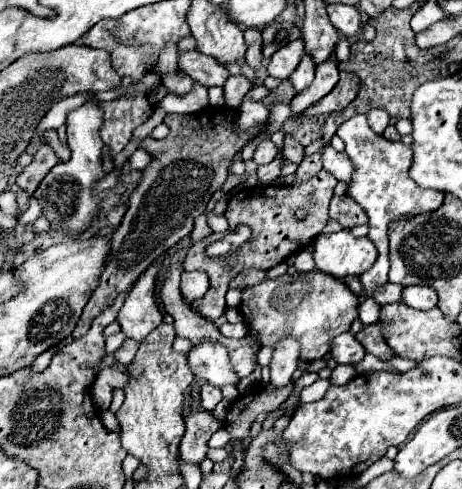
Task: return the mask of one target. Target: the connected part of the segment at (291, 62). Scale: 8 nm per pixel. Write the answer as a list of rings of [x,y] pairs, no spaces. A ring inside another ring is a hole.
[[[293,40],[293,42],[289,42],[287,46],[279,48],[279,50],[271,56],[271,60],[269,60],[269,64],[267,64],[269,76],[279,78],[279,80],[289,78],[289,76],[293,74],[293,70],[297,68],[297,64],[301,62],[303,50],[305,50],[303,40]]]

